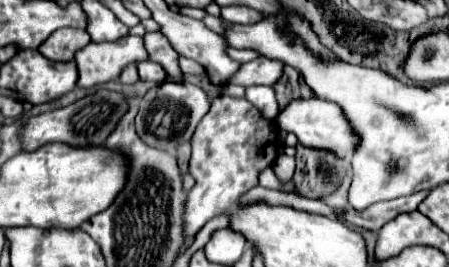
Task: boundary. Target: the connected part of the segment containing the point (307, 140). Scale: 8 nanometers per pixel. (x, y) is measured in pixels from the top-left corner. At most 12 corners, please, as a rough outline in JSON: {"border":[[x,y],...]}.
{"border":[[293,99],[275,123],[299,143],[351,157],[357,135],[341,107]]}

